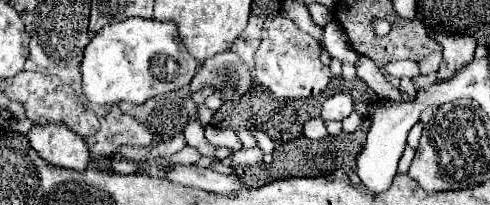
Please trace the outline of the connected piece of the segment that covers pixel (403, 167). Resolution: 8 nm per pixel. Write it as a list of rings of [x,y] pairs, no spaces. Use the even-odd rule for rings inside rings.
[[[406,145],[405,151],[399,161],[397,173],[407,173],[411,162],[415,156],[416,150]]]

